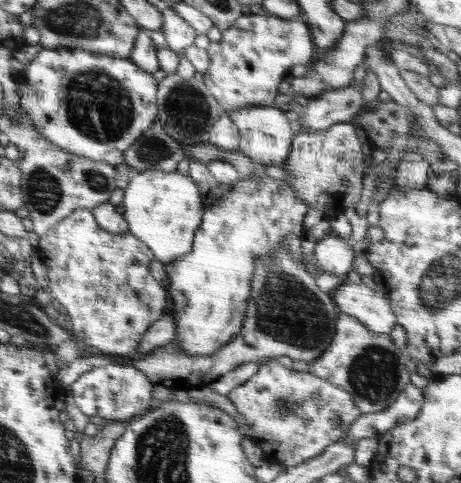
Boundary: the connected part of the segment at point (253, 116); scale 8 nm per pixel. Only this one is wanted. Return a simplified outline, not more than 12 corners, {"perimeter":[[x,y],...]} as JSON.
{"perimeter":[[271,106],[227,112],[239,152],[282,167],[297,129]]}

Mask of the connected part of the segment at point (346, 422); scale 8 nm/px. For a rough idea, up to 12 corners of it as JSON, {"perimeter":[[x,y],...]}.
{"perimeter":[[277,359],[227,397],[265,460],[294,467],[362,414]]}

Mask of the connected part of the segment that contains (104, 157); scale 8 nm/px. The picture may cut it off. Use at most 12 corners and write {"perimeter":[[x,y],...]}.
{"perimeter":[[43,48],[15,76],[24,116],[111,166],[158,116],[130,58]]}

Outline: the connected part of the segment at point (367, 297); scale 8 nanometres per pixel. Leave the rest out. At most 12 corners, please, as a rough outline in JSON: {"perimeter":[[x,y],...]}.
{"perimeter":[[346,280],[331,293],[340,312],[375,333],[397,324],[386,293]]}

